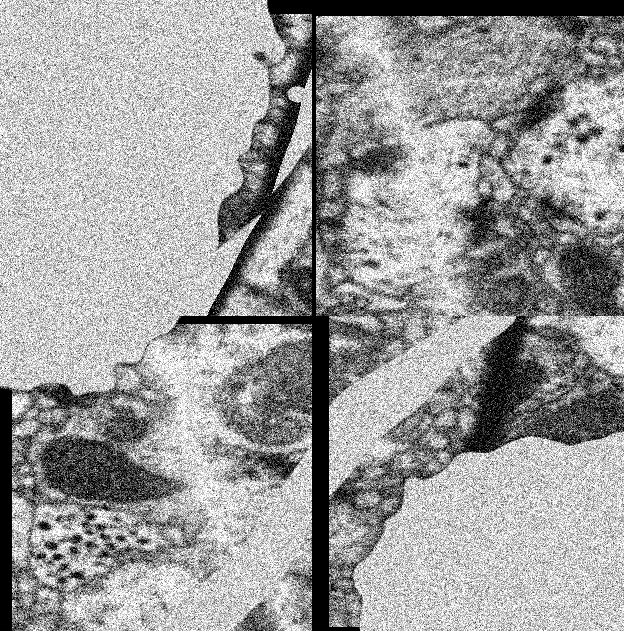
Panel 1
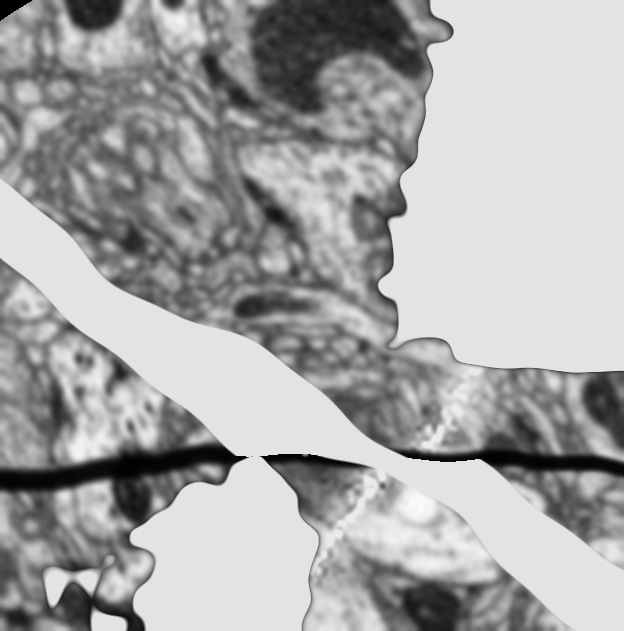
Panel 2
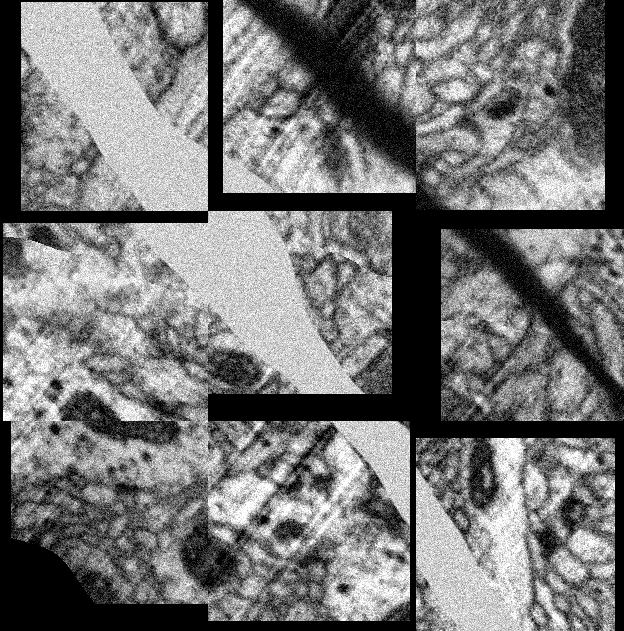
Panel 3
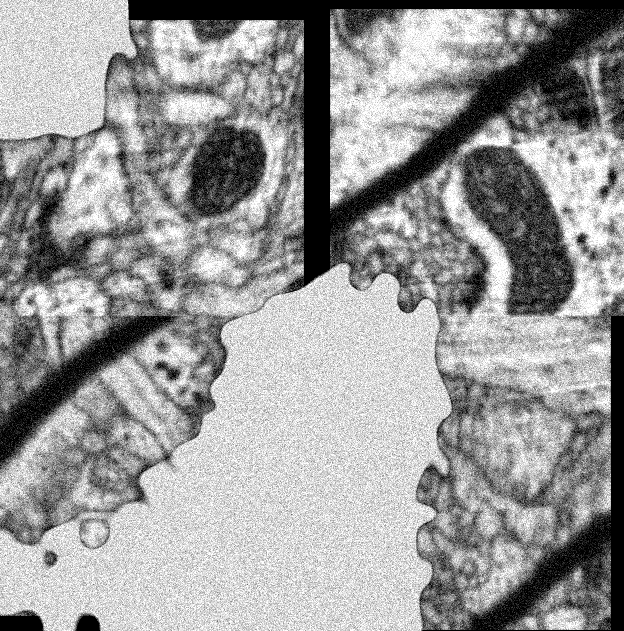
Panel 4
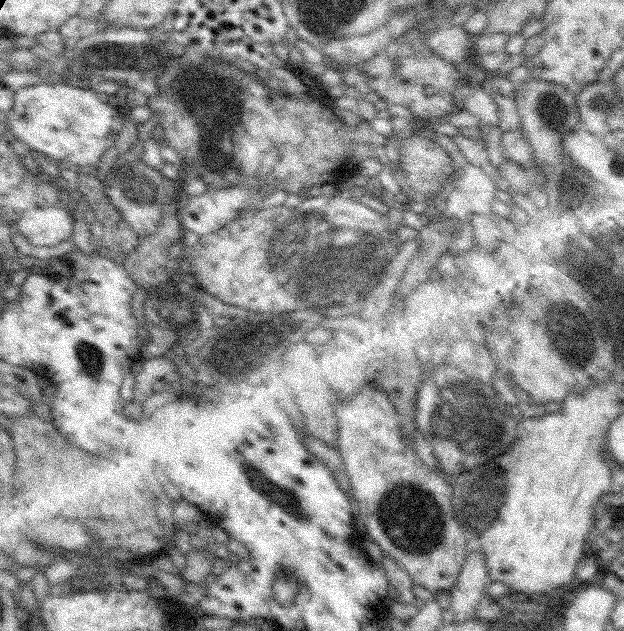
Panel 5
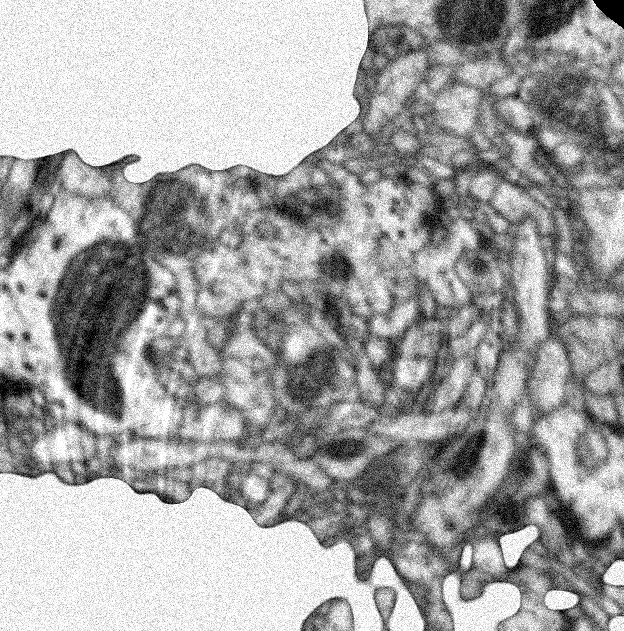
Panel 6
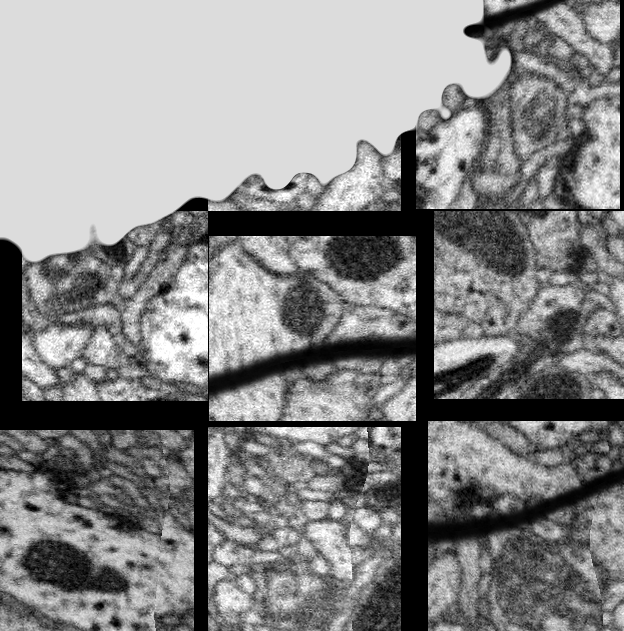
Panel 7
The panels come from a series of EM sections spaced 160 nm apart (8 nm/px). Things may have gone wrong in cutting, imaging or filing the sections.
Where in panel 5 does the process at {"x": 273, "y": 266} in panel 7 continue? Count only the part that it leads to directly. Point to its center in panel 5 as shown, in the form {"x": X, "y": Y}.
{"x": 474, "y": 581}

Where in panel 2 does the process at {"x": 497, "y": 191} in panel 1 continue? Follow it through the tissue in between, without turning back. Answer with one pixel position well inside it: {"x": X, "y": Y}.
{"x": 42, "y": 332}

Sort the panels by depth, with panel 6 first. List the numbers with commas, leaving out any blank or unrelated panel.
6, 4, 3, 7, 5, 1, 2

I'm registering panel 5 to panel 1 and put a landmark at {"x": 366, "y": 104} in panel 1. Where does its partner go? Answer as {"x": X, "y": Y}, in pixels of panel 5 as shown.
{"x": 8, "y": 406}

